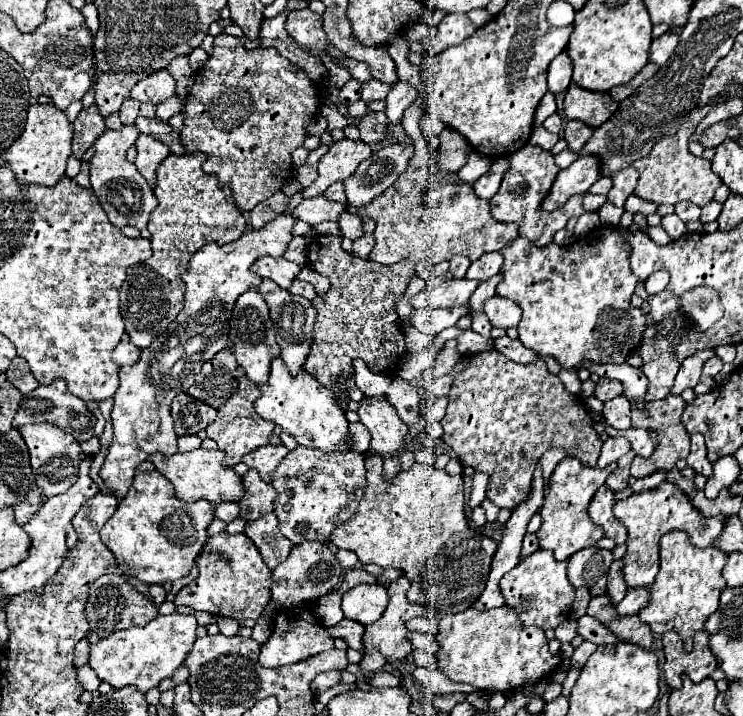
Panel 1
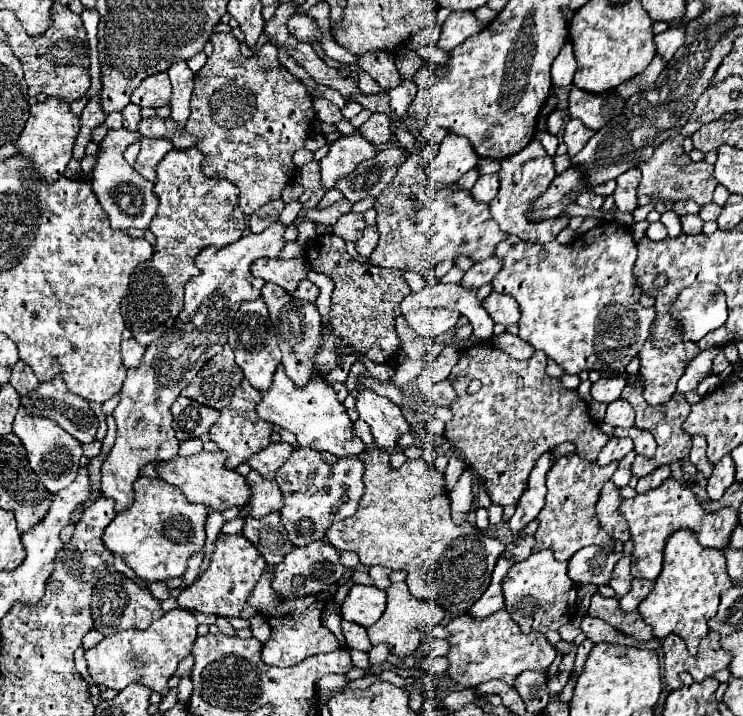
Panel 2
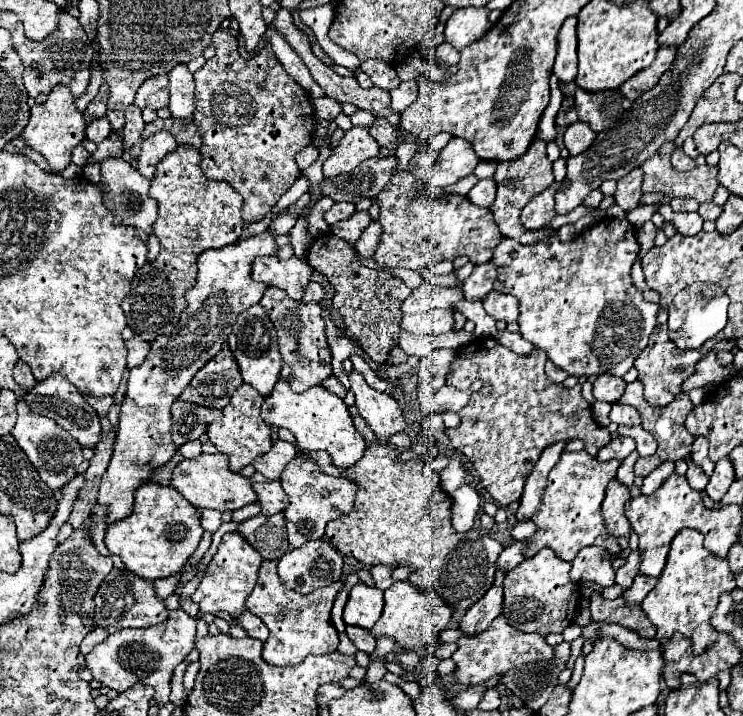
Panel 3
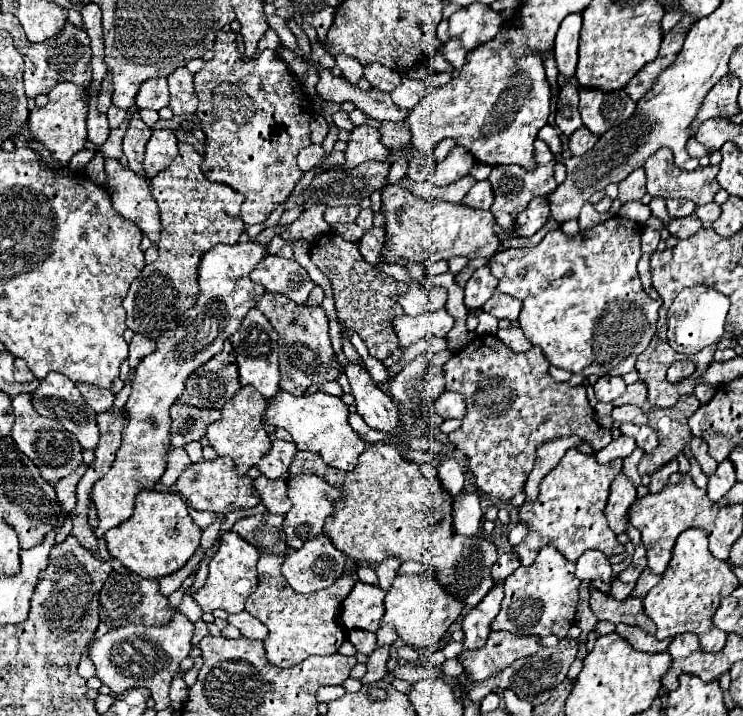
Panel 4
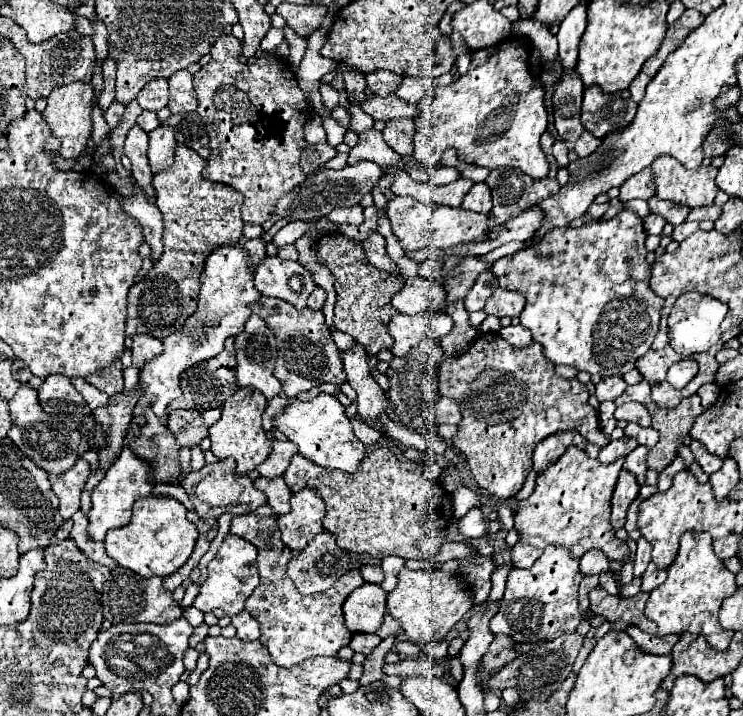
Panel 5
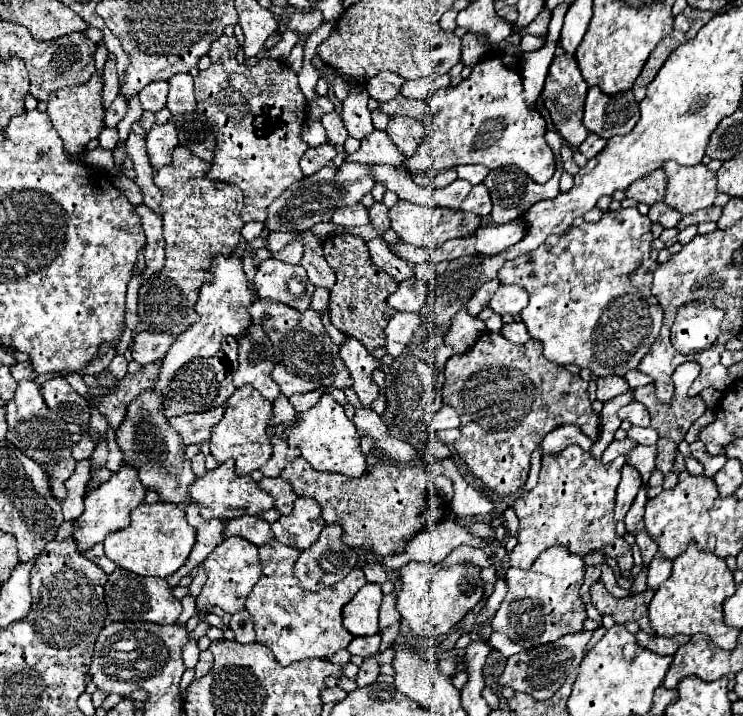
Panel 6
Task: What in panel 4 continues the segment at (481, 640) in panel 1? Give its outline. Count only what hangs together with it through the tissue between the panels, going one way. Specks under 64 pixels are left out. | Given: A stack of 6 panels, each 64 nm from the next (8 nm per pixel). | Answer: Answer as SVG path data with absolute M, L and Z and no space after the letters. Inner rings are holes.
M490 632L488 642L474 652L464 650L460 662L470 682L484 682L488 676L504 670L514 660L536 654L540 648L538 636L514 636L512 632Z

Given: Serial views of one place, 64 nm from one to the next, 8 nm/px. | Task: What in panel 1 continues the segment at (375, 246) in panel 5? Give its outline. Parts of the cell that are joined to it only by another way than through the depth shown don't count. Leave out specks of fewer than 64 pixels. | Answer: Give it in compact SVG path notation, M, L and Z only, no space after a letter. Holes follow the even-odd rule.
M364 234L354 242L354 254L358 258L368 258L368 254L374 248L374 234Z

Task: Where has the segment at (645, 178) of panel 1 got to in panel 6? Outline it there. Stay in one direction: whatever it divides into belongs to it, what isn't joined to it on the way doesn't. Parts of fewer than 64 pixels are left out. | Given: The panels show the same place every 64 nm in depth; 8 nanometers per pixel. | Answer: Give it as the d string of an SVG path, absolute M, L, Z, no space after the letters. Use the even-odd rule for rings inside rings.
M666 162L664 170L668 174L666 204L682 214L692 214L710 208L716 198L716 174L706 166L680 166L676 162Z

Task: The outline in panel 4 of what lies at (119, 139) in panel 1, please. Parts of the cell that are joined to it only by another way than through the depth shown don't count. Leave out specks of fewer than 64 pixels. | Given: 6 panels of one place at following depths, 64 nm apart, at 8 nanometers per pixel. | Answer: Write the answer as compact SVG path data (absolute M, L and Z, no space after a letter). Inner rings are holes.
M106 158L106 176L112 206L126 220L132 220L150 238L152 244L158 244L160 212L148 190L148 182L112 158Z

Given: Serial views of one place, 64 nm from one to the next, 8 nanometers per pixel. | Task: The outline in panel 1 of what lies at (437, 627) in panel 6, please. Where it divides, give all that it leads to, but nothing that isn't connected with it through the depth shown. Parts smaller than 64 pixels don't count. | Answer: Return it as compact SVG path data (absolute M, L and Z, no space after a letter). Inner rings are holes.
M398 578L398 580L390 582L390 586L386 590L388 590L388 596L390 596L388 606L386 606L380 620L366 626L364 652L368 652L370 648L378 648L388 660L404 660L412 652L412 642L410 642L410 636L408 636L410 630L406 628L406 620L412 620L412 618L418 618L418 616L424 616L424 618L432 620L436 616L436 612L430 610L428 606L408 602L408 598L406 598L406 578Z

